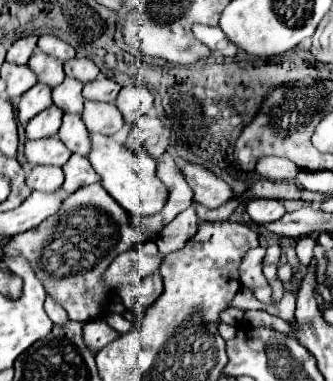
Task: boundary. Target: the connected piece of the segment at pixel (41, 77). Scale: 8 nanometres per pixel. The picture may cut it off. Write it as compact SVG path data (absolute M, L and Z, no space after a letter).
M40 49L34 51L34 55L30 57L28 65L38 75L38 81L46 83L50 87L56 87L64 79L64 65L62 65L62 61L54 59L54 57L46 55L46 53L42 53Z

